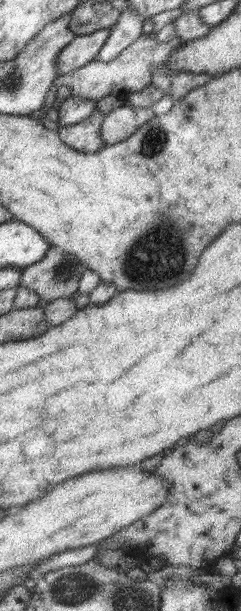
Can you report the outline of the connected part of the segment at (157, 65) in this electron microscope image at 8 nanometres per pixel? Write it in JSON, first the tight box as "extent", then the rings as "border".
{"extent":[52,33,183,101],"border":[[[152,33],[151,35],[141,35],[135,42],[123,49],[117,57],[106,62],[90,61],[79,69],[55,76],[52,82],[57,87],[60,85],[69,87],[70,97],[78,97],[87,101],[112,100],[121,91],[135,93],[150,83],[153,71],[163,71],[165,74],[173,75],[173,71],[166,69],[166,59],[181,42],[183,42],[181,38],[175,37],[167,43],[159,43],[155,42],[155,35]]]}

